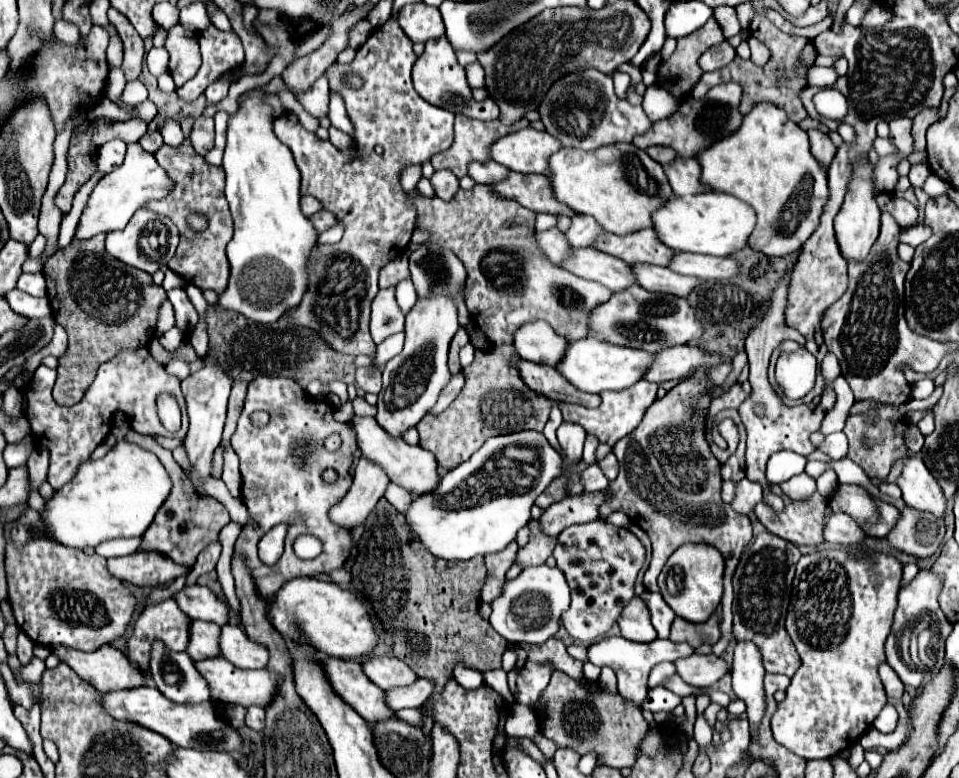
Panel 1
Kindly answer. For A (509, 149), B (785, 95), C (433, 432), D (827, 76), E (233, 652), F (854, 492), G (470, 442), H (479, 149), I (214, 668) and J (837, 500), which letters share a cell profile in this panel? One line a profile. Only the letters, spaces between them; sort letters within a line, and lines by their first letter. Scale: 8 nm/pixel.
A
B
C G
D
E
F J
H
I

